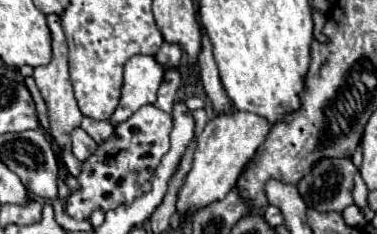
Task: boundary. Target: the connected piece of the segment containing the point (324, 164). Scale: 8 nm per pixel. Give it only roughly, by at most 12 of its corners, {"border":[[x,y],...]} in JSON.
{"border":[[352,156],[322,158],[298,182],[310,208],[354,202]]}

